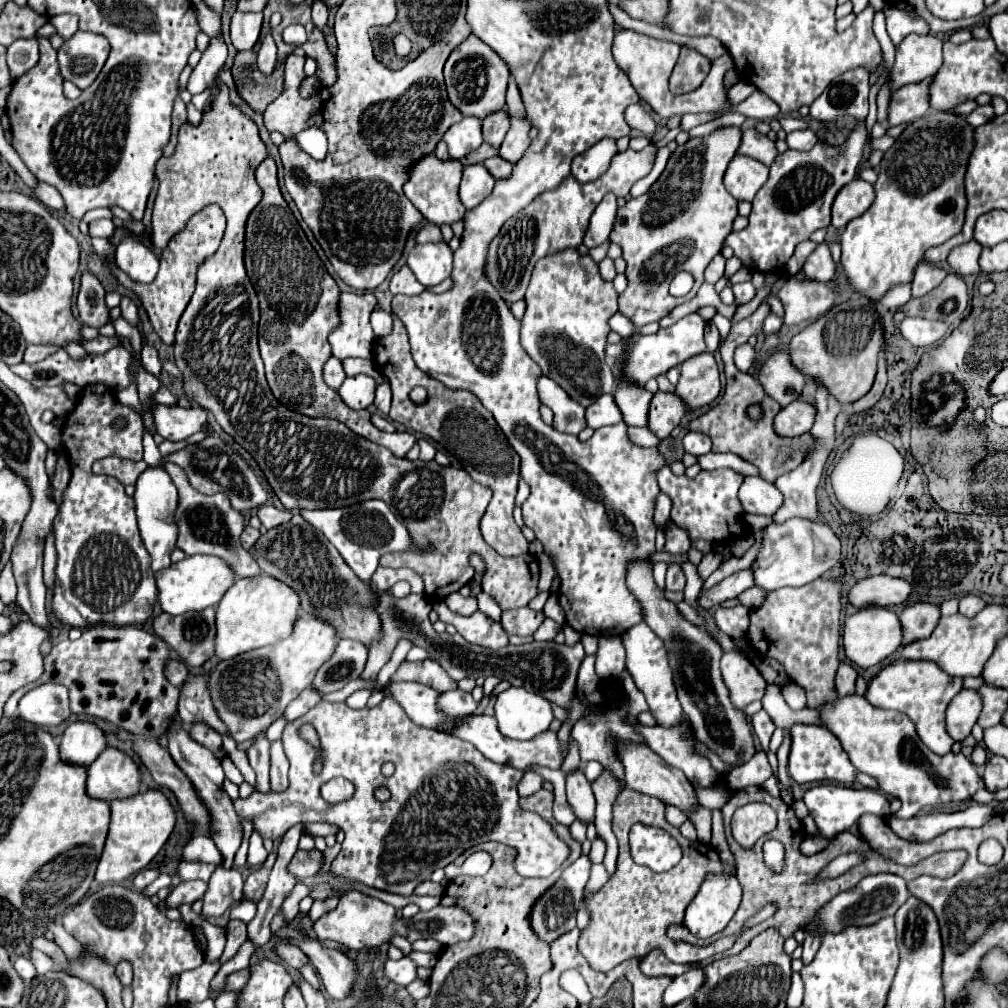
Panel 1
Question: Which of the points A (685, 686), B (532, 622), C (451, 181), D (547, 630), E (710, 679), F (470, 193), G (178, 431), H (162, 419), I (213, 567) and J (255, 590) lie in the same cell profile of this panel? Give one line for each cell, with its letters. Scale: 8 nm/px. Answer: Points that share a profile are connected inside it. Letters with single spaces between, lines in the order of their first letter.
A E
B
C
D
F
G H
I
J

